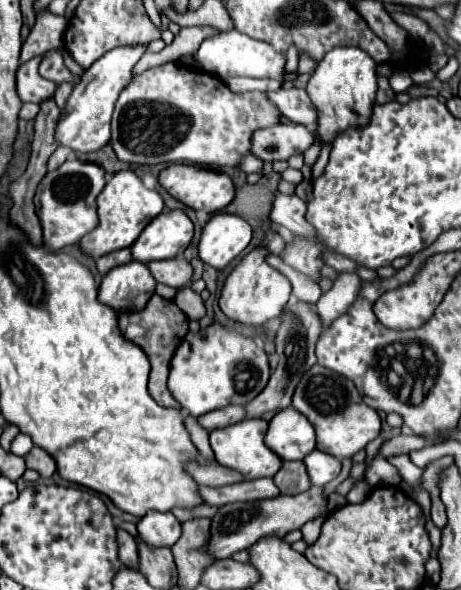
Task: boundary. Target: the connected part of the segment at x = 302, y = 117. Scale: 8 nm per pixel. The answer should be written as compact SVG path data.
M280 87L278 91L268 91L266 97L268 97L268 101L272 101L272 105L278 107L282 117L290 119L292 123L300 123L306 127L316 125L318 111L312 105L306 89Z

